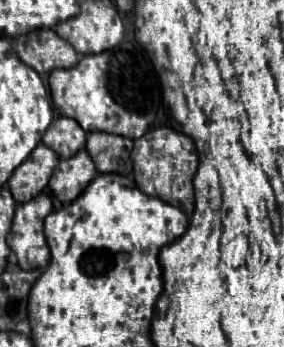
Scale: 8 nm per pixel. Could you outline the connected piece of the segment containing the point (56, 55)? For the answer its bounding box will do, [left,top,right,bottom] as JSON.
[16,29,78,75]

